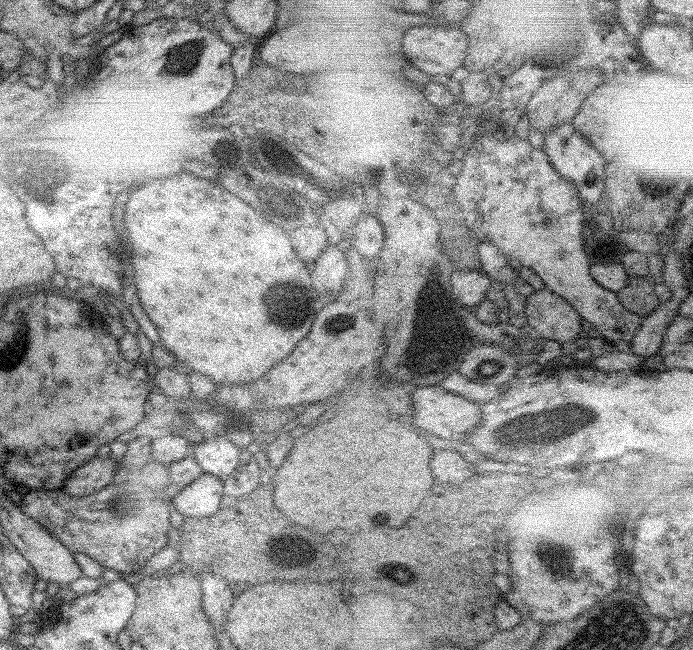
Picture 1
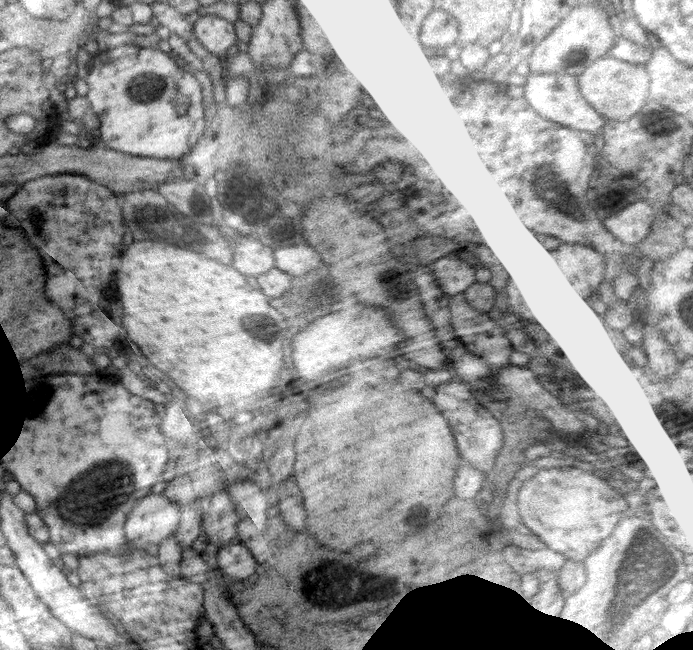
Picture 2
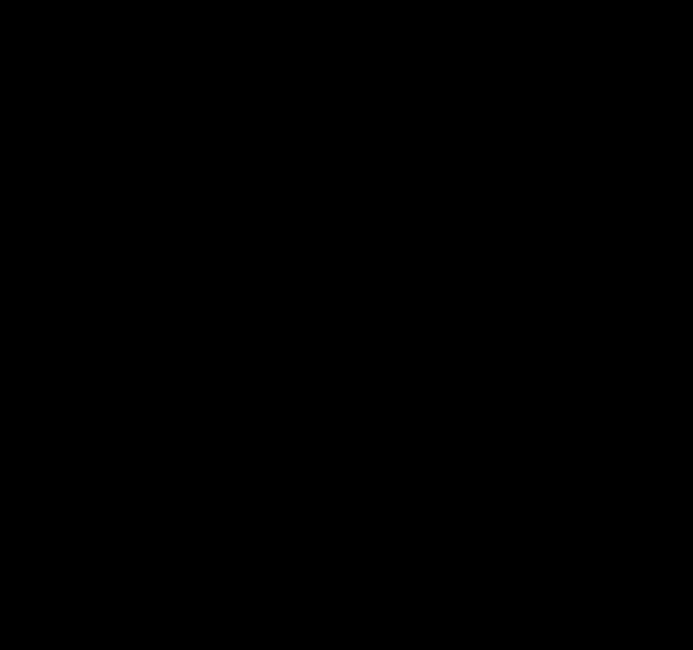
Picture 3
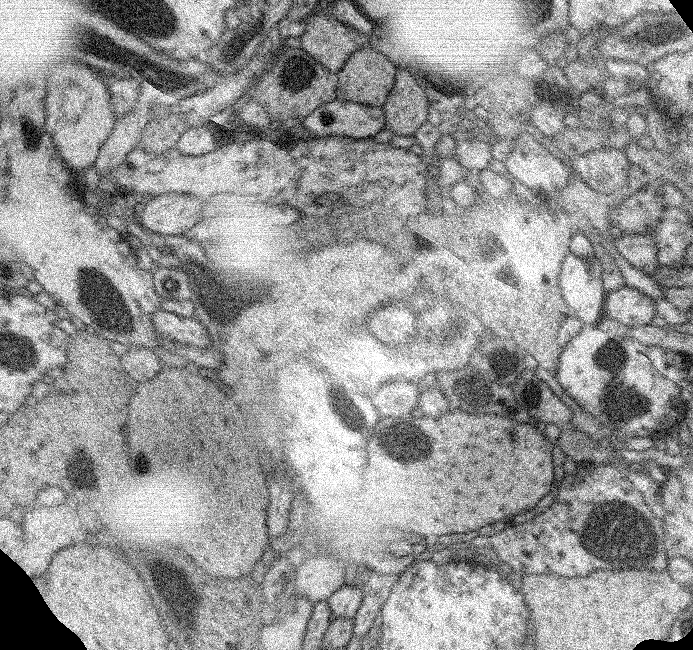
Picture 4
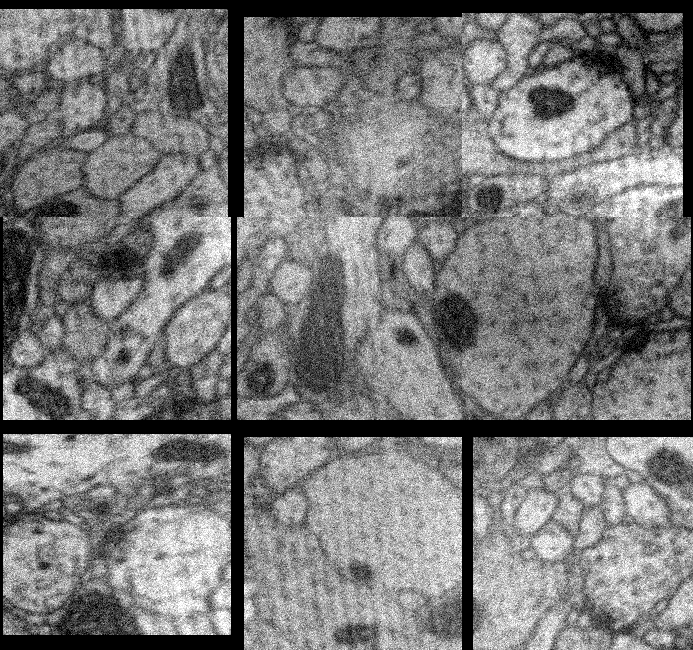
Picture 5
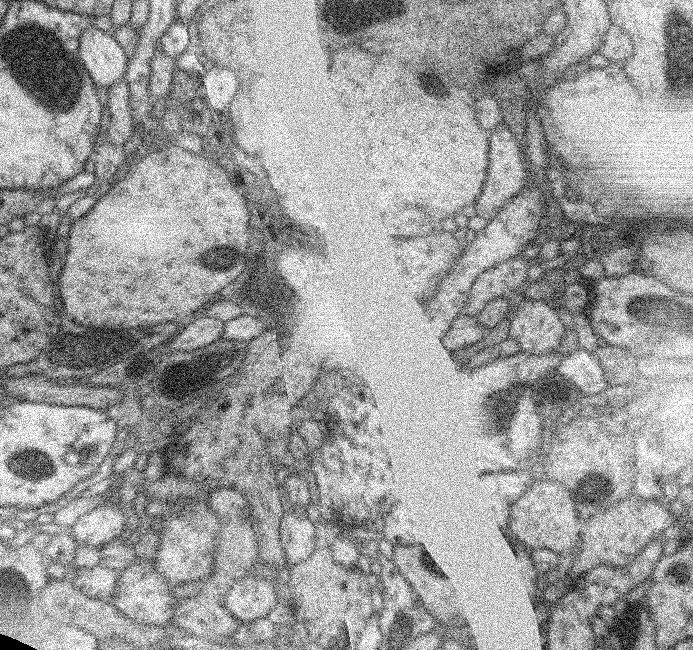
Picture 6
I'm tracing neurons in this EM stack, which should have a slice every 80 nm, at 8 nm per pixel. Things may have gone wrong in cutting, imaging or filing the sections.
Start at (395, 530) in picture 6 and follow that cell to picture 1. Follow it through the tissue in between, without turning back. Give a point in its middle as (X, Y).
(570, 153)

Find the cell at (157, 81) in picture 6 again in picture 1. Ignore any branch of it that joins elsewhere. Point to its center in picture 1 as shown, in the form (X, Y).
(182, 471)

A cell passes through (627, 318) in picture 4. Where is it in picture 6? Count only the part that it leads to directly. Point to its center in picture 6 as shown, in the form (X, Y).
(96, 528)

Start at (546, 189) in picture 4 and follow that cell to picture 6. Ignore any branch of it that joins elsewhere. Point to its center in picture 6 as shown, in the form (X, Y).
(298, 538)

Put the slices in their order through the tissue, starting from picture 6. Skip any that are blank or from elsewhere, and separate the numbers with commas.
6, 2, 5, 1, 4

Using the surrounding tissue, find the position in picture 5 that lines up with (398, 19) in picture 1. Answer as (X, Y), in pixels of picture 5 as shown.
(355, 56)

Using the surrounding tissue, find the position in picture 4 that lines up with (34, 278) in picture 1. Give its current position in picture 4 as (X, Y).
(531, 595)

